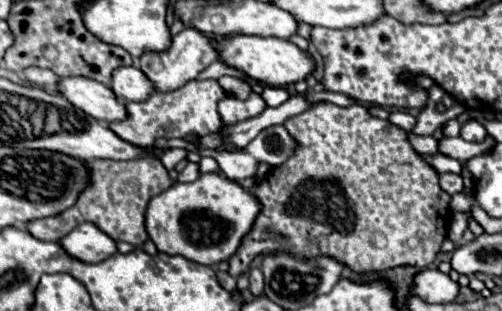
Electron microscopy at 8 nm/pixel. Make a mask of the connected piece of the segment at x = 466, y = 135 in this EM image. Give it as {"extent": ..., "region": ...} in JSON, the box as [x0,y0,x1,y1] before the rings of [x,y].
{"extent":[460,121,486,141],"region":[[[466,121],[460,127],[460,137],[464,141],[482,141],[486,137],[486,129],[478,121]]]}

